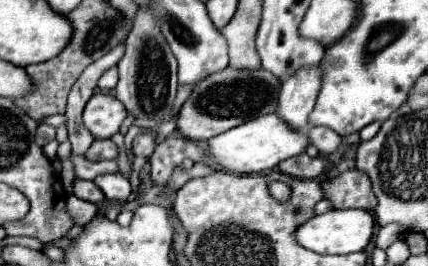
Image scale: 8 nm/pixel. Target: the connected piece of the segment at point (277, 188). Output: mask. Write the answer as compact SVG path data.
M271 181L271 183L269 183L269 193L271 193L271 197L273 197L275 201L279 201L279 203L289 201L289 197L291 197L289 185L285 185L285 183L281 183L281 181Z

